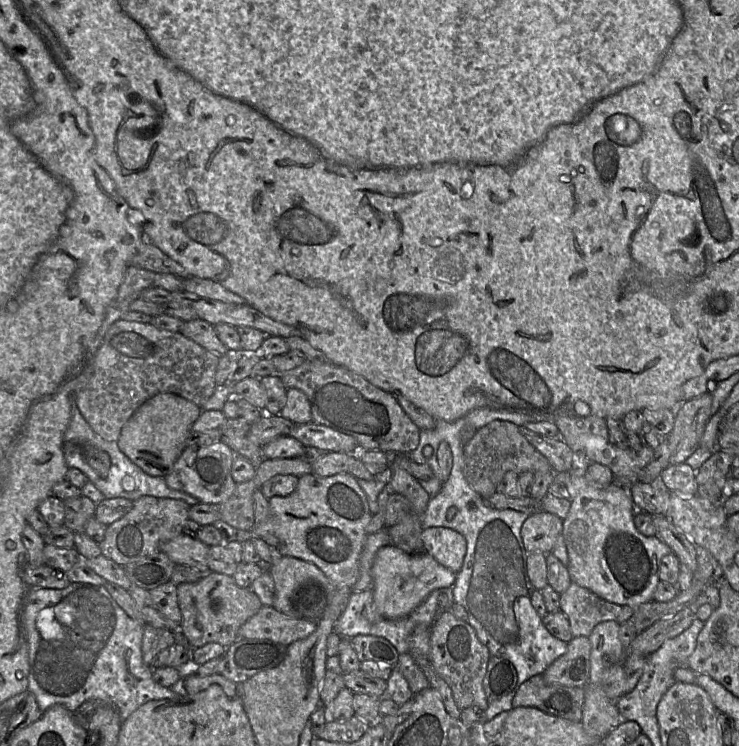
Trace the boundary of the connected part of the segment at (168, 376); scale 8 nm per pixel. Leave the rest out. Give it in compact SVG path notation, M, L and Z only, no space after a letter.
M119 319L110 326L106 335L104 336L103 342L101 346L98 348L92 361L93 373L92 373L91 379L87 383L87 385L84 388L77 391L75 395L76 405L79 411L81 412L83 418L89 424L89 426L94 431L94 433L96 433L97 435L99 435L101 438L103 438L106 441L117 442L123 426L131 418L131 416L135 413L135 411L146 400L148 400L149 398L151 398L152 396L158 393L164 393L164 392L174 393L186 398L187 400L192 401L198 406L202 406L213 394L216 388L217 384L215 382L215 374L216 374L216 369L219 363L219 358L220 358L220 355L217 355L214 352L211 352L205 349L201 345L194 342L193 340L181 334L180 331L171 332L168 330L159 329L151 323L141 323L136 321L127 321L127 320Z

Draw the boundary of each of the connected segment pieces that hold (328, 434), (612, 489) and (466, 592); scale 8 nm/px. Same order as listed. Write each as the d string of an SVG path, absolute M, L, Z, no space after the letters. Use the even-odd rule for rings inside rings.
M313 422L294 424L289 435L299 440L305 447L315 447L324 452L359 452L356 440L347 434Z
M580 459L578 466L569 471L571 506L563 519L561 533L569 558L566 567L572 582L604 600L635 609L652 600L660 581L659 562L672 551L656 535L644 536L636 529L633 522L636 508L627 487L617 483L598 487L589 483L584 475L584 464L585 460Z
M477 408L477 409L474 409L470 412L468 412L464 417L462 417L454 422L447 422L447 421L441 420L441 419L436 419L436 426L434 429L420 430L420 444L426 443L427 445L429 445L429 443L430 443L432 445L432 450L433 450L432 454L433 454L434 451L438 451L439 444L442 441L445 441L448 443L448 445L451 449L451 454L452 454L452 459L453 459L452 468L451 468L449 477L443 485L442 485L441 481L439 480L440 479L439 465L436 465L436 476L435 476L434 483L431 481L431 478L427 479L427 480L418 479L422 488L431 496L431 498L428 502L427 508L426 508L424 514L422 515L421 525L423 527L423 529L428 528L428 527L450 528L450 529L453 529L454 531L457 531L458 533L460 533L464 536L464 538L466 540L466 553L465 553L465 557L463 560L463 565L462 565L460 571L458 573L456 573L455 583L452 586L452 593L453 593L454 602L458 603L464 607L464 609L467 612L467 622L475 630L476 635L477 635L478 639L480 640L480 642L488 648L489 653L493 656L504 658L504 659L507 659L510 662L512 662L513 665L515 666L515 668L517 670L517 674L518 674L518 679L517 679L516 687L514 690L512 690L508 695L501 698L500 700L495 700L495 701L491 701L488 703L488 707L486 710L486 720L487 721L492 720L495 716L497 716L501 712L511 710L513 708L512 700L513 700L519 686L523 682L525 682L527 679L531 678L532 676L535 676L538 674L543 674L544 671L547 669L547 667L550 664L552 664L558 657L565 654L565 652L567 650L567 643L550 634L550 632L547 630L547 628L544 626L544 624L542 622L542 617L537 613L537 611L535 610L535 608L533 607L533 605L531 603L531 595L536 589L534 588L533 584L531 583L531 581L528 577L527 555L529 552L524 547L523 540L521 537L521 527L522 527L524 521L528 518L528 516L530 514L527 514L527 513L521 512L521 511L512 510L512 509L499 510L499 509L495 509L495 508L489 506L486 503L485 499L479 493L477 493L475 490L473 490L473 488L466 481L466 479L462 473L463 448L465 445L465 444L462 444L462 441L461 441L462 429L463 428L475 428L476 430L478 430L479 428L481 428L481 427L483 427L483 426L485 426L495 420L502 420L502 421L507 421L507 422L513 423L512 421L509 421L508 413L511 413L511 412L502 411L502 410L495 410L495 409L491 409L491 408Z

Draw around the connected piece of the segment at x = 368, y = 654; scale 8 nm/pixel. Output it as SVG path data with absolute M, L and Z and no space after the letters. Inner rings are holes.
M356 635L349 641L360 662L370 660L382 666L396 666L399 654L387 639L372 635Z

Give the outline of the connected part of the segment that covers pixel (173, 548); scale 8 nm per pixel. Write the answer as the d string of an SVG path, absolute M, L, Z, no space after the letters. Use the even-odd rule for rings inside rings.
M180 534L161 546L163 551L175 564L183 564L191 566L202 573L211 572L208 569L208 552L209 546L201 542L197 537L191 537L185 534Z

